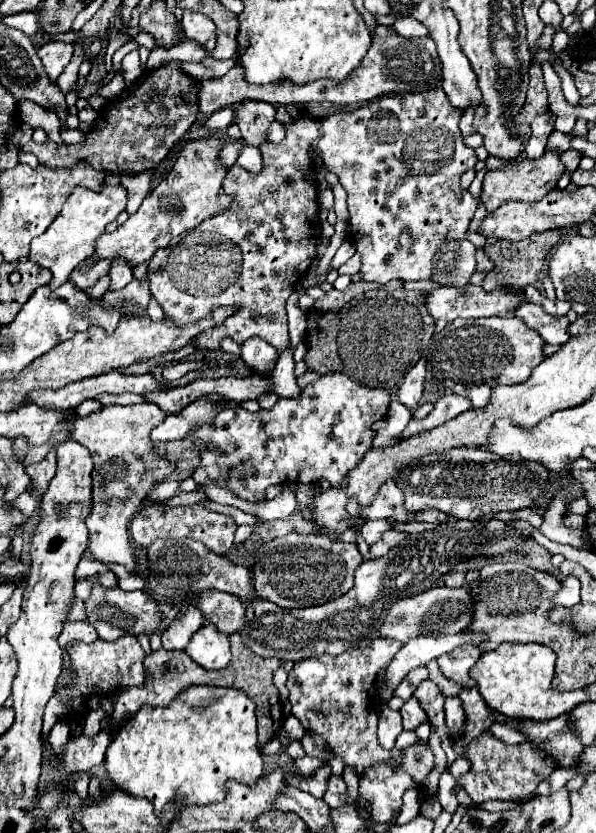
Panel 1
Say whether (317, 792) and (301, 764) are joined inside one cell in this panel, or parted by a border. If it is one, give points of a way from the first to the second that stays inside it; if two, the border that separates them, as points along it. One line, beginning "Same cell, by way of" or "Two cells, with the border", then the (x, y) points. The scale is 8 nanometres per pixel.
Two cells, with the border (293, 771), (299, 775), (309, 776), (311, 775), (311, 773), (314, 773), (318, 768), (321, 768), (326, 762)

